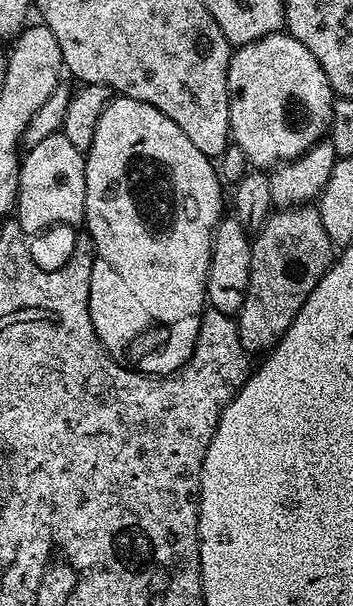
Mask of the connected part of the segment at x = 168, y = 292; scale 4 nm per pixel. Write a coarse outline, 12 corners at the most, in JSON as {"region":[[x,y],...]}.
{"region":[[116,96],[86,151],[91,322],[167,376],[192,355],[213,159]]}

